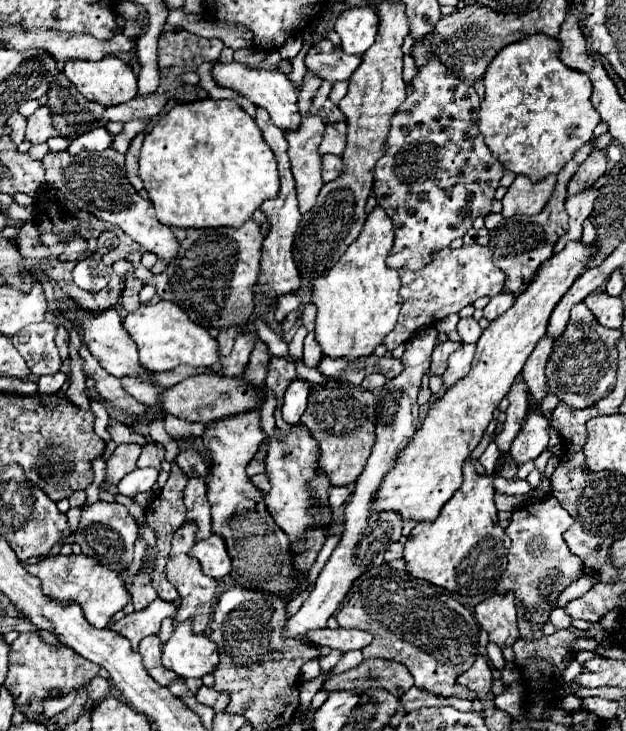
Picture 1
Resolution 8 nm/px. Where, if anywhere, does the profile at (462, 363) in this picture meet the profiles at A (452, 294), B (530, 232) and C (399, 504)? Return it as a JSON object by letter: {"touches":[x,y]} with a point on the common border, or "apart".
{"A":"apart","B":"apart","C":{"touches":[469,368]}}

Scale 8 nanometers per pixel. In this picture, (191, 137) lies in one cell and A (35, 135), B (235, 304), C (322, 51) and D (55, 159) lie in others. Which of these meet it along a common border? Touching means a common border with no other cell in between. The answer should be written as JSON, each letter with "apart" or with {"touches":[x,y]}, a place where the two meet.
{"A":"apart","B":{"touches":[219,226]},"C":"apart","D":{"touches":[156,215]}}

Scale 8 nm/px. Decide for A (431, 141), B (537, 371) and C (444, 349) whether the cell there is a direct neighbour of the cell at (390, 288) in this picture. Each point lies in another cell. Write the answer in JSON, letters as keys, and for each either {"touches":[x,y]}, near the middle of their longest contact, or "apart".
{"A":{"touches":[393,238]},"B":"apart","C":"apart"}

